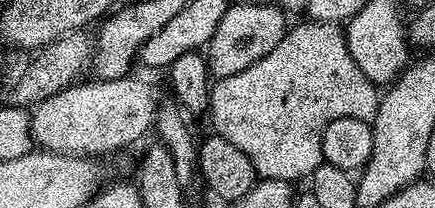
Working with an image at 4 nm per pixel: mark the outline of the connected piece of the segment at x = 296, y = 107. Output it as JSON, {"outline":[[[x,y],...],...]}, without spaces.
{"outline":[[[300,21],[303,21],[300,25],[292,24],[288,28],[281,43],[277,43],[265,59],[257,59],[257,63],[245,67],[245,71],[237,71],[237,75],[218,78],[211,87],[209,118],[215,124],[214,132],[229,139],[233,147],[245,151],[256,174],[263,179],[298,183],[302,177],[303,180],[310,178],[311,172],[324,164],[321,151],[324,129],[345,118],[374,122],[379,110],[380,92],[352,59],[344,30],[330,21]]]}

